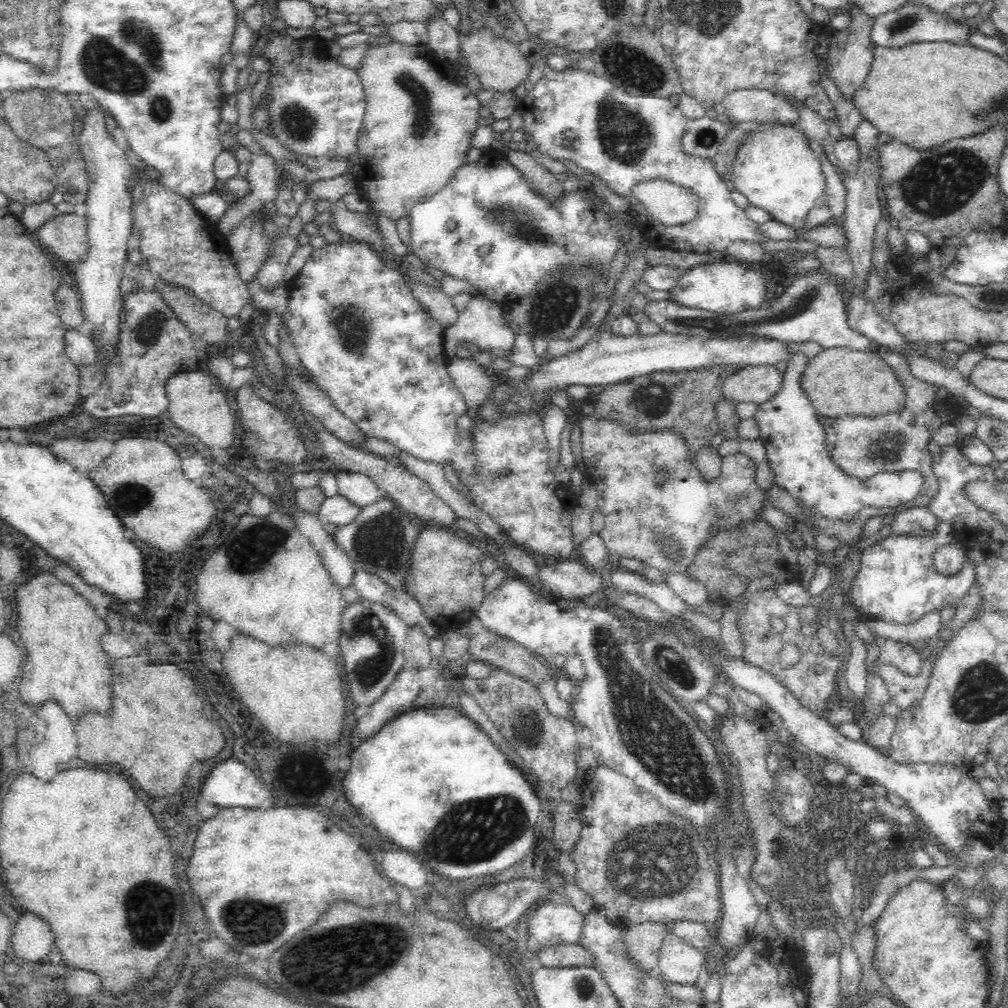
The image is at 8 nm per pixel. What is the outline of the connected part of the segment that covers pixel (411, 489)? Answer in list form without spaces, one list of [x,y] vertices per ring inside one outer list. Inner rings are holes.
[[[308,428],[314,434],[316,442],[323,446],[325,450],[325,457],[335,464],[342,466],[342,470],[368,475],[378,486],[384,496],[393,501],[395,507],[410,514],[415,514],[422,520],[433,520],[442,527],[454,528],[455,519],[457,515],[450,509],[448,504],[445,504],[431,489],[427,482],[412,474],[402,464],[390,462],[390,460],[369,453],[365,449],[356,449],[350,445],[338,440],[330,431],[324,429]]]

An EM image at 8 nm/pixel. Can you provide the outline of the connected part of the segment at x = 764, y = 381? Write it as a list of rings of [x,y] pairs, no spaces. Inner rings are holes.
[[[770,365],[738,369],[725,380],[722,387],[723,398],[735,404],[765,403],[781,387],[782,375],[776,366]]]

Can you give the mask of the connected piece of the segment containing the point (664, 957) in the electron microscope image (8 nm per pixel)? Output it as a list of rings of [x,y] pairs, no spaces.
[[[670,934],[660,949],[657,972],[672,984],[696,985],[704,967],[702,953],[683,938]]]

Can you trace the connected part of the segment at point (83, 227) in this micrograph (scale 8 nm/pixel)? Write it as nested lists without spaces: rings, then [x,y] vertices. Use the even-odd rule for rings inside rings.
[[[56,214],[33,233],[41,246],[52,248],[52,252],[64,262],[74,265],[86,258],[89,250],[87,220],[85,216]]]

